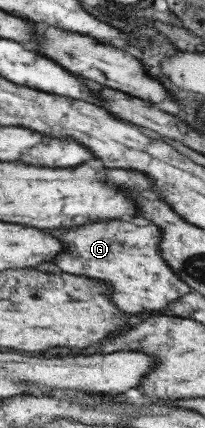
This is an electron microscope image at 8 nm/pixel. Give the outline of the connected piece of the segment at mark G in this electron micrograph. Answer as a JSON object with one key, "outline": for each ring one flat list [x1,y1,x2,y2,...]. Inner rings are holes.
{"outline":[[105,220,69,230,57,228,53,238,62,245,62,252,52,260,55,269,103,282,110,287,110,300,117,304,119,310,129,314,160,314,167,309,169,303,189,294,189,286,160,256,157,246,161,234,157,226,135,226,121,220]]}

